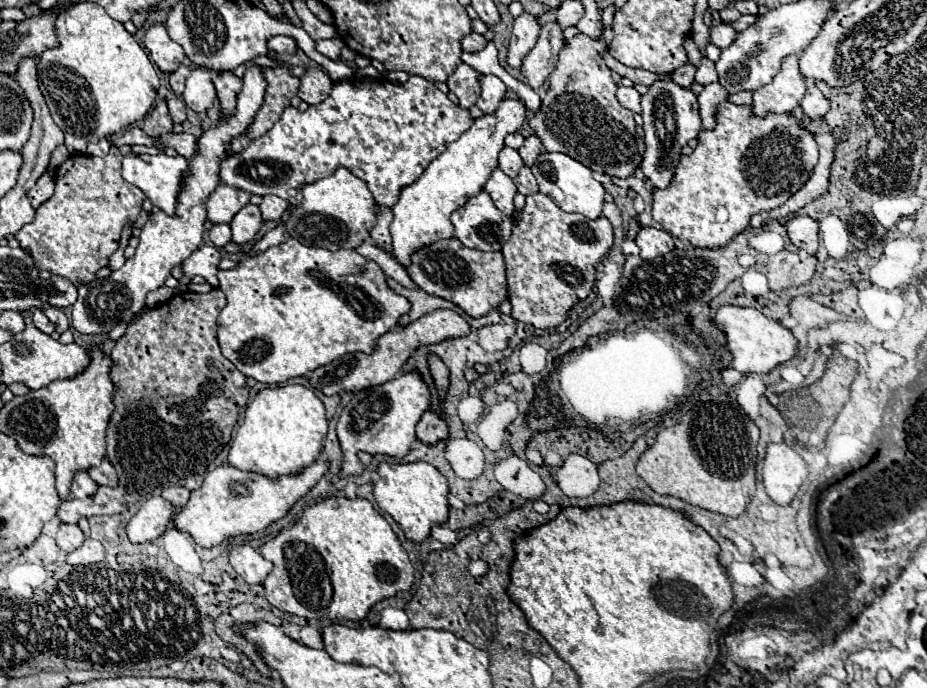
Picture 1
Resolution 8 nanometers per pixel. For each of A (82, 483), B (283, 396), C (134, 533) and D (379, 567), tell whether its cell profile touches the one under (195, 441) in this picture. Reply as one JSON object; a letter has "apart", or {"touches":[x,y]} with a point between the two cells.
{"A":{"touches":[88,495]},"B":{"touches":[238,422]},"C":{"touches":[145,496]},"D":"apart"}

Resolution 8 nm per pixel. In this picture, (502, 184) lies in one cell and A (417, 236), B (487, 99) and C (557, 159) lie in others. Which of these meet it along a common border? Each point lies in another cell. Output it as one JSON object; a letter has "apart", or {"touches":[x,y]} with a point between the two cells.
{"A":{"touches":[488,177]},"B":"apart","C":"apart"}

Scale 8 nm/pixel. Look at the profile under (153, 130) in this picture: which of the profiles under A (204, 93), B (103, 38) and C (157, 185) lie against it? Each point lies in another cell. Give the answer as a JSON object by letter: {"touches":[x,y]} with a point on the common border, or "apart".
{"A":"apart","B":{"touches":[150,110]},"C":"apart"}

